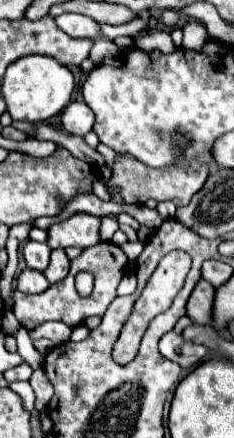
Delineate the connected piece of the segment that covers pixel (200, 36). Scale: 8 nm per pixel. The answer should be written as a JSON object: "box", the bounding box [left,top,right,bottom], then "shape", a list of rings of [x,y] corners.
{"box":[181,21,209,51],"shape":[[[189,21],[183,27],[183,45],[181,45],[183,49],[187,49],[187,51],[203,51],[207,41],[209,41],[209,35],[207,35],[203,23]]]}

